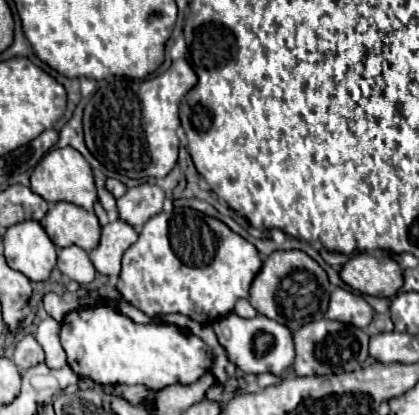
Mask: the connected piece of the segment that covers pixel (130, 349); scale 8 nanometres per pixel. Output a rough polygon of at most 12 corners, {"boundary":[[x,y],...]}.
{"boundary":[[98,302],[68,312],[68,364],[102,384],[192,384],[214,352]]}

